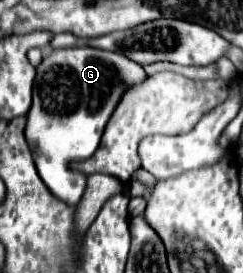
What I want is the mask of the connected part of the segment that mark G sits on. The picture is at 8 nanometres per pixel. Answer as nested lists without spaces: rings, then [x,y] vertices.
[[[93,47],[55,49],[41,61],[33,83],[33,105],[27,113],[25,139],[39,177],[57,199],[67,205],[79,203],[87,177],[71,171],[69,163],[89,159],[95,153],[105,123],[123,91],[145,77],[139,63],[131,63],[131,59],[125,59],[121,53]]]

